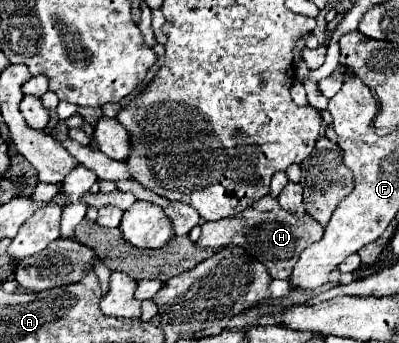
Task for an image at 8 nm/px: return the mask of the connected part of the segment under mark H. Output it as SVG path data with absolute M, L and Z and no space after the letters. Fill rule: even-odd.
M266 195L260 201L256 201L254 207L244 209L238 217L206 221L202 225L202 235L196 241L196 245L200 249L210 247L214 251L222 251L226 247L246 247L246 241L248 241L250 255L254 255L262 265L266 265L272 279L288 279L300 253L308 245L320 241L322 235L324 235L324 227L318 225L312 217L308 215L294 217L292 213L286 213L280 209L278 199L270 199L270 195Z

